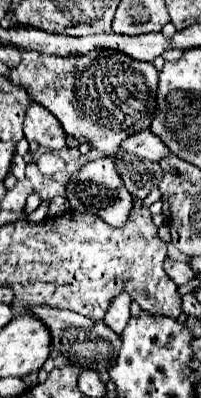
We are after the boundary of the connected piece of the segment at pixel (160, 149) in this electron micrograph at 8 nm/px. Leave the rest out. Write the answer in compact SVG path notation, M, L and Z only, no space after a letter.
M142 129L142 133L134 133L134 135L126 137L126 141L122 141L122 151L148 159L148 161L156 161L156 163L162 157L170 155L166 145L162 141L158 141L158 137L150 133L150 129Z

